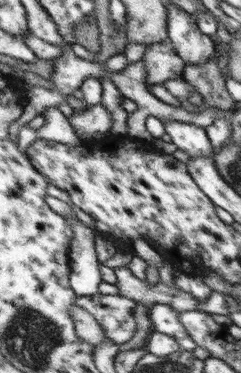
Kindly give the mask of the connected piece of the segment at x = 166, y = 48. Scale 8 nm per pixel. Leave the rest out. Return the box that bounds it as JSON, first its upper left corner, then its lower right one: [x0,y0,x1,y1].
[141,38,186,85]

